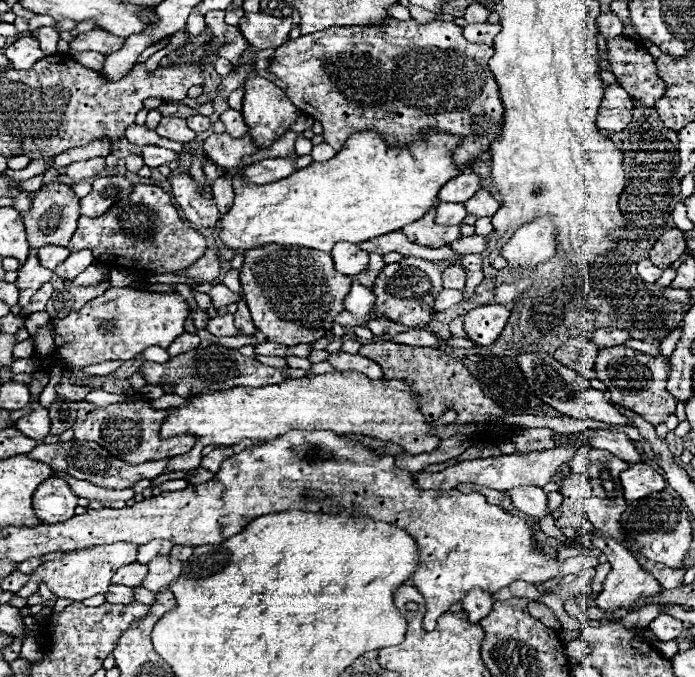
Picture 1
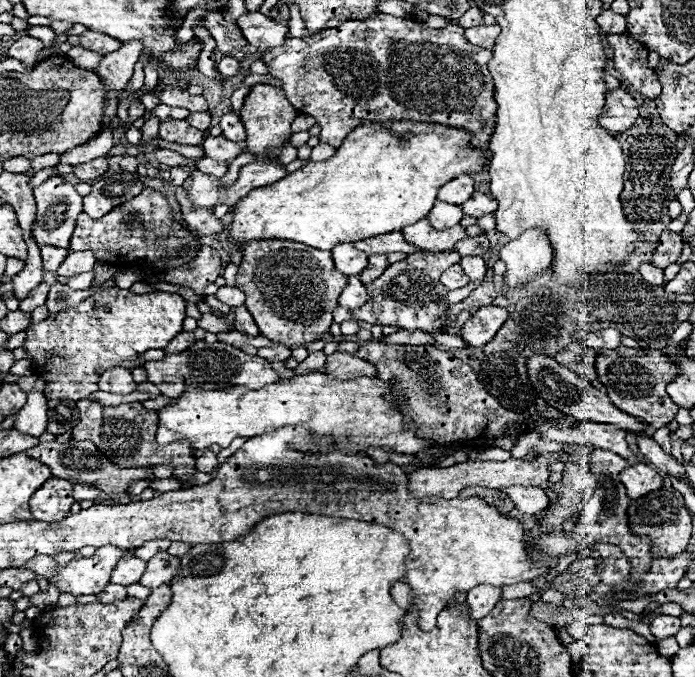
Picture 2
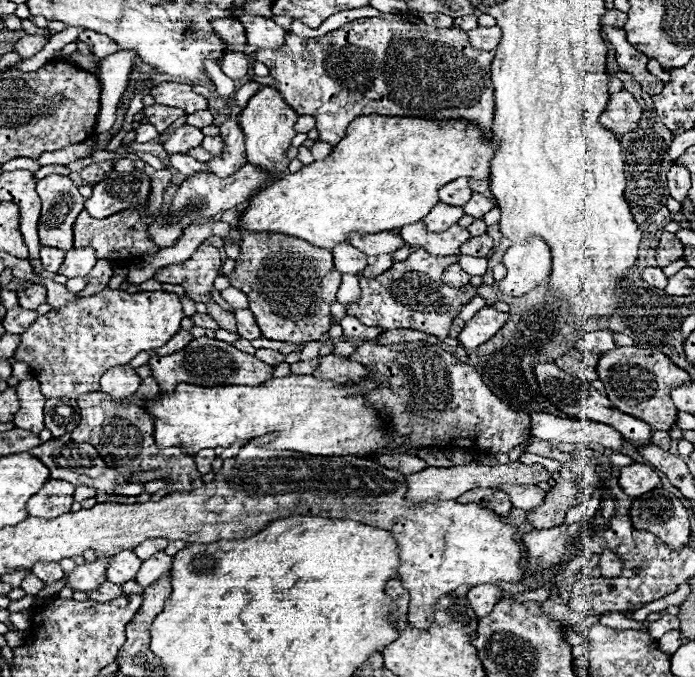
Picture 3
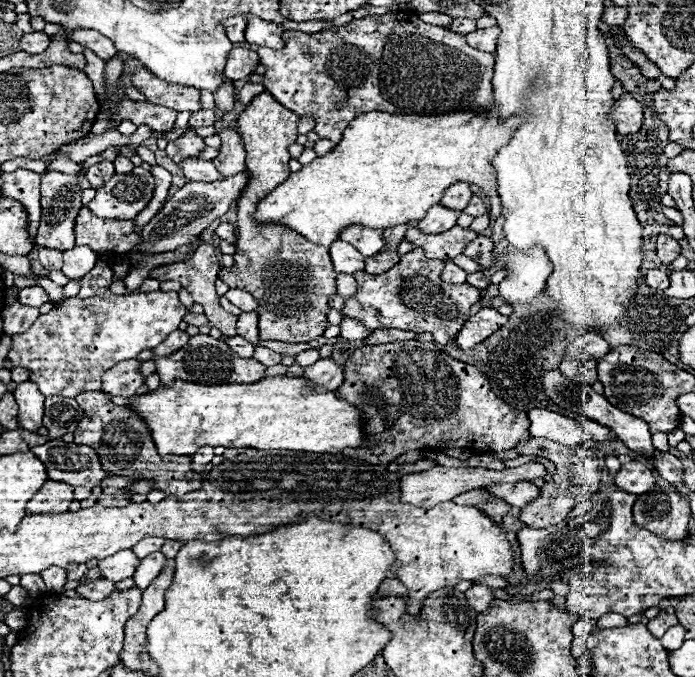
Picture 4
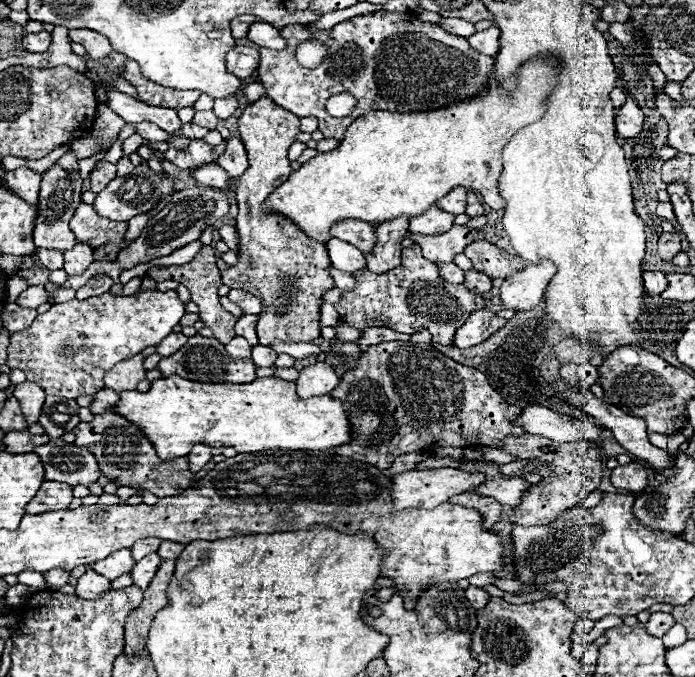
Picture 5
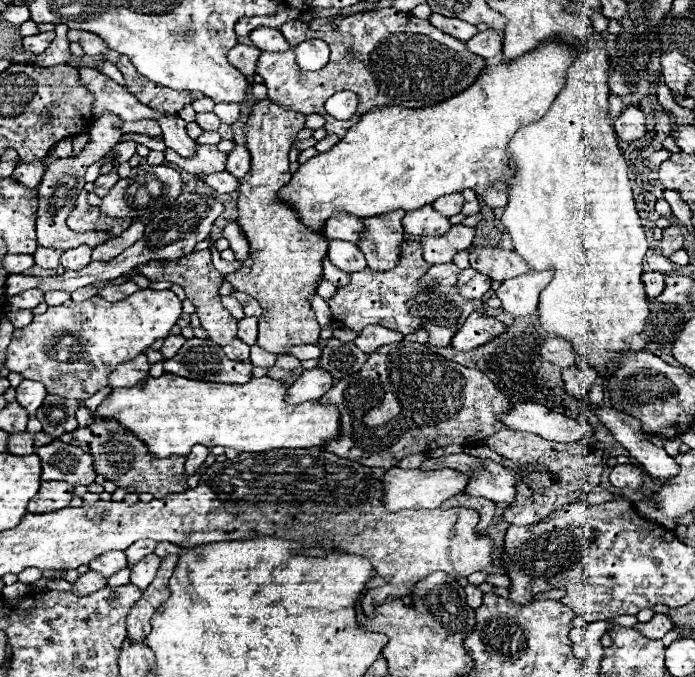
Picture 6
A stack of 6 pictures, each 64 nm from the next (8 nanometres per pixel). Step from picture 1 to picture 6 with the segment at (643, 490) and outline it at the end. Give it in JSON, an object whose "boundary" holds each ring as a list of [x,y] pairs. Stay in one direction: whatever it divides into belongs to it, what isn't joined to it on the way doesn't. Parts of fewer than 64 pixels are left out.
{"boundary":[[[632,464],[614,466],[608,480],[616,488],[640,488],[642,486],[642,468],[632,466]]]}

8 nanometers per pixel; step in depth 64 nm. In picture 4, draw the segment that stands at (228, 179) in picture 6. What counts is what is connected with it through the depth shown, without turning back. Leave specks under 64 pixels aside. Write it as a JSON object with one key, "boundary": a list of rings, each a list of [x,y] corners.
{"boundary":[[[184,160],[180,164],[184,170],[184,176],[198,182],[220,182],[224,176],[216,170],[216,166],[210,160]]]}

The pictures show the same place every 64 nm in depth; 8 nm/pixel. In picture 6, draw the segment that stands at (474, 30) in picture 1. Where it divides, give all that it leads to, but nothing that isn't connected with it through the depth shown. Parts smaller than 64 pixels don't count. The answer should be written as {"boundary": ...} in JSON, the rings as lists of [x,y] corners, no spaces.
{"boundary":[[[486,30],[486,32],[478,32],[474,38],[470,38],[470,42],[466,42],[468,50],[490,60],[490,58],[496,58],[502,54],[502,36],[496,32],[496,30]]]}

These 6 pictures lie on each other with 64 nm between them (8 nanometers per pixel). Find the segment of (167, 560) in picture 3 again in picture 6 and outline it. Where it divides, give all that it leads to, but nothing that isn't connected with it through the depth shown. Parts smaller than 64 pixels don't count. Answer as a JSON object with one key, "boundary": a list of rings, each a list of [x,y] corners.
{"boundary":[[[152,554],[150,558],[142,558],[142,562],[132,566],[130,582],[136,584],[140,590],[146,590],[152,584],[152,580],[158,572],[158,566],[160,566],[160,558],[156,554]]]}

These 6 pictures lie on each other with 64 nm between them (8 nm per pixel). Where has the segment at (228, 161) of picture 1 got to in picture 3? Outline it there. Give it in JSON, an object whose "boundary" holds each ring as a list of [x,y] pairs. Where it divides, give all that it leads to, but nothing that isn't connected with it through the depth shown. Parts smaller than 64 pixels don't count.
{"boundary":[[[206,136],[204,142],[202,142],[202,148],[206,148],[208,152],[212,152],[214,156],[222,154],[222,146],[224,146],[224,142],[222,142],[220,136]]]}

